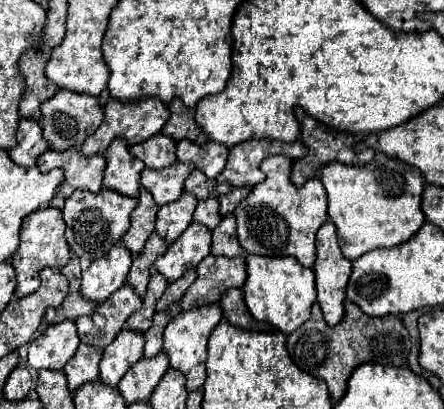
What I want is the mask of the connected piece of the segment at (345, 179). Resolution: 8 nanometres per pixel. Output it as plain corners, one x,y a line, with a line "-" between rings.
377,153
369,165
349,167
327,163
319,171
329,199
329,219
337,227
339,247
349,261
355,261
377,247
395,247
409,241
425,223
421,211
423,175
413,165

